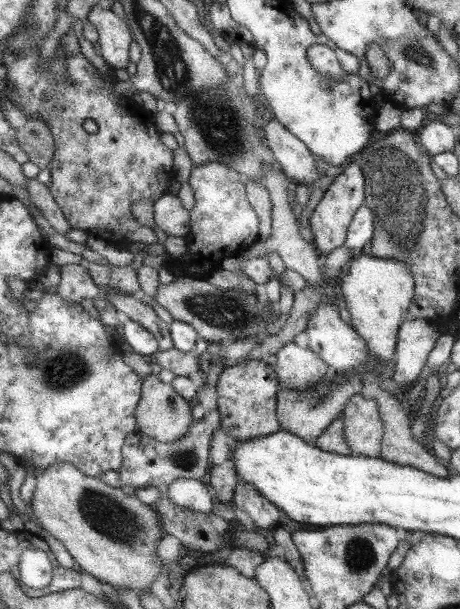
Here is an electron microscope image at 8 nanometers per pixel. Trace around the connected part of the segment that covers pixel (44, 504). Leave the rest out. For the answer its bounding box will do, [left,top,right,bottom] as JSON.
[27,463,166,593]

